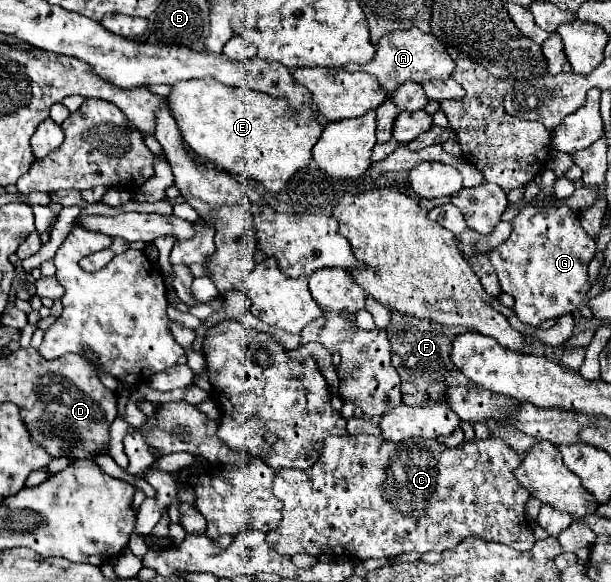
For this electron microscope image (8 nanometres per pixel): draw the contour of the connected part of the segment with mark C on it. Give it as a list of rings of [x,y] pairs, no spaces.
[[[330,435],[324,443],[322,455],[318,457],[318,461],[306,469],[282,469],[276,479],[274,479],[274,495],[282,499],[284,509],[282,509],[282,521],[276,529],[272,529],[266,535],[266,543],[282,557],[292,557],[296,553],[308,553],[308,555],[350,555],[356,557],[358,561],[366,561],[366,559],[392,559],[398,557],[402,553],[428,553],[428,551],[446,551],[456,547],[458,541],[466,539],[466,537],[480,537],[484,541],[496,541],[496,543],[504,543],[512,549],[530,549],[534,545],[534,535],[530,531],[530,527],[526,525],[526,517],[524,517],[524,505],[530,497],[530,493],[520,487],[520,483],[514,477],[514,469],[520,467],[522,463],[522,455],[518,455],[510,445],[506,445],[500,437],[488,437],[488,439],[472,439],[466,441],[454,449],[444,447],[442,443],[438,443],[436,439],[410,439],[410,441],[402,441],[402,443],[394,443],[394,441],[386,441],[382,437],[374,437],[374,435]]]

